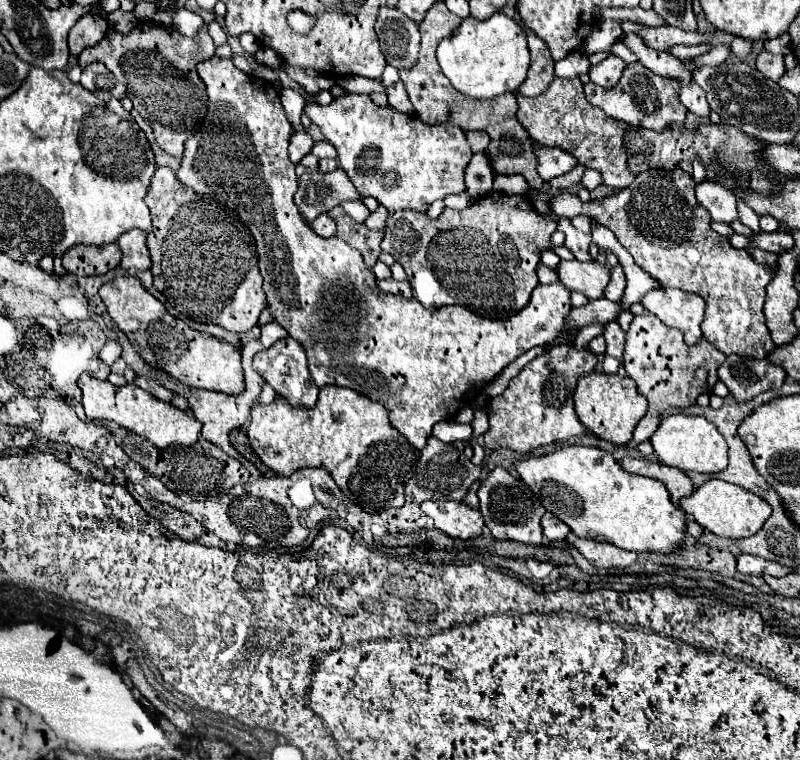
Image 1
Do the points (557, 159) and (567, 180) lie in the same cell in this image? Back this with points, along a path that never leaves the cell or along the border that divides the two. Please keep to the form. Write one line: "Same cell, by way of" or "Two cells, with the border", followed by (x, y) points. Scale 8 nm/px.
Two cells, with the border (548, 182), (580, 165)

